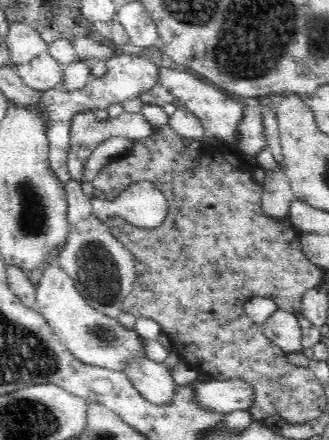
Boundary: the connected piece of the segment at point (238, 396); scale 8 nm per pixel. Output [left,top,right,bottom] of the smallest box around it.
[196,379,256,412]

